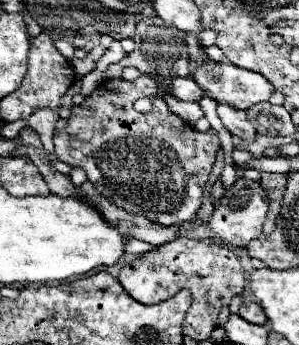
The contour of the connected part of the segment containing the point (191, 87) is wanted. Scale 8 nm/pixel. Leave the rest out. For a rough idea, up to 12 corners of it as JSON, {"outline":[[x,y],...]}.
{"outline":[[149,75],[157,81],[173,83],[173,95],[181,101],[199,103],[201,87],[193,79],[167,79]]}

